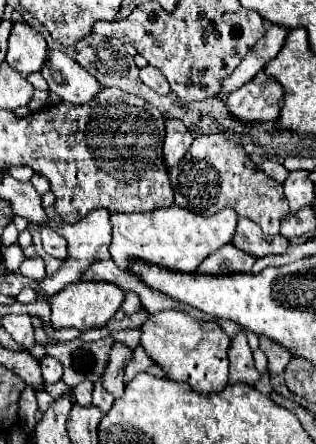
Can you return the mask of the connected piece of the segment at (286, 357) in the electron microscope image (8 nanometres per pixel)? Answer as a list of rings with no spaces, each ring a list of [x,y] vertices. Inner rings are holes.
[[[260,336],[260,350],[268,356],[270,374],[282,374],[286,364],[290,362],[290,352],[282,344],[270,340],[268,336]]]

